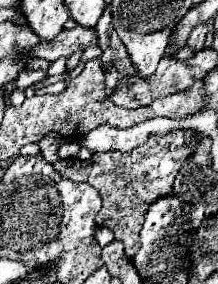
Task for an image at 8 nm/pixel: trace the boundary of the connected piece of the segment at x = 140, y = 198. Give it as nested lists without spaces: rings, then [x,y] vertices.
[[[173,130],[165,136],[149,136],[145,144],[133,148],[131,152],[109,150],[93,154],[87,160],[65,158],[57,160],[53,168],[65,178],[89,182],[99,192],[103,198],[103,208],[97,214],[97,224],[107,226],[115,234],[115,240],[125,244],[127,258],[133,258],[139,252],[139,230],[149,206],[157,198],[173,194],[173,184],[167,182],[175,180],[181,166],[189,156],[193,156],[197,144],[199,138],[195,130]]]

